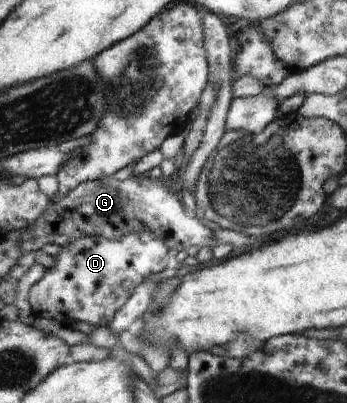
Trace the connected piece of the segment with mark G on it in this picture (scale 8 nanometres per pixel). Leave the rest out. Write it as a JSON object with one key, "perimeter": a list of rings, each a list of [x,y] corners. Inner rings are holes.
{"perimeter":[[[143,174],[130,176],[127,180],[120,182],[112,175],[104,179],[83,181],[68,195],[52,202],[36,221],[20,230],[23,232],[23,236],[19,241],[19,251],[22,251],[23,254],[40,251],[46,244],[66,247],[83,237],[101,237],[116,241],[126,234],[136,233],[145,229],[150,230],[150,233],[153,233],[153,236],[159,239],[168,250],[176,249],[177,251],[194,252],[205,246],[214,248],[214,232],[203,226],[201,221],[198,216],[190,216],[182,202],[174,194],[170,194],[169,187],[158,184],[156,179],[151,180],[146,174]]]}

